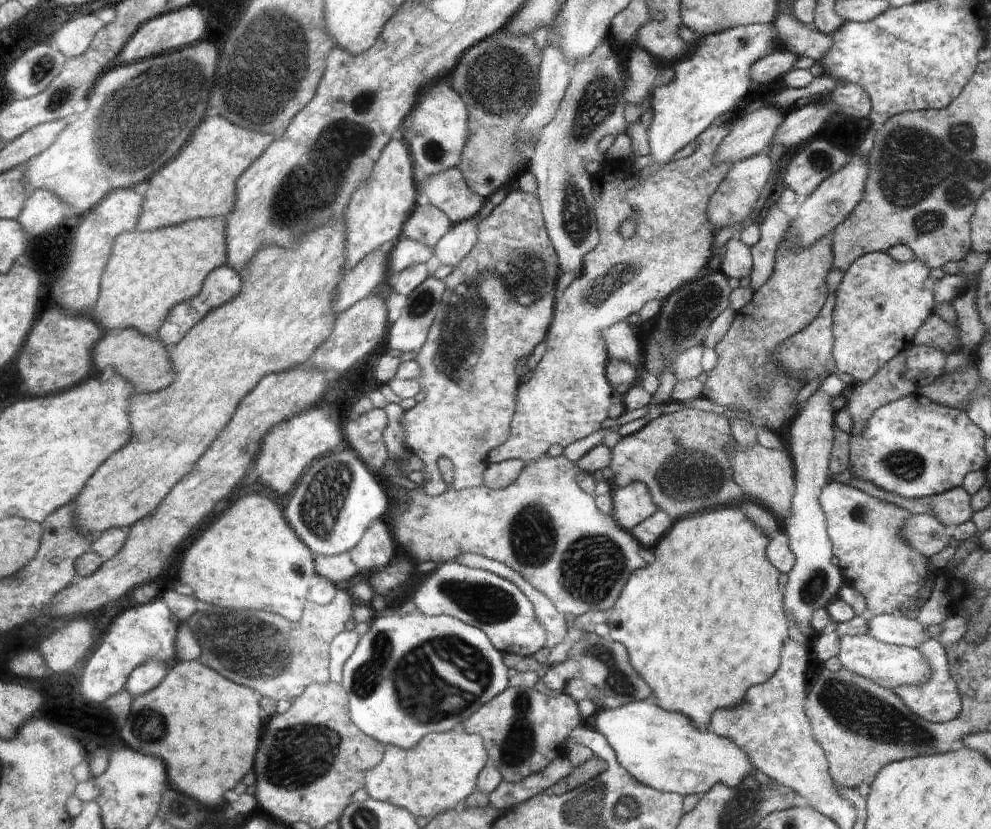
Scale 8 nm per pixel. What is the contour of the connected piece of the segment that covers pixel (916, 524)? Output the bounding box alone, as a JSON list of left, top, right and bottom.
[905,515,955,557]

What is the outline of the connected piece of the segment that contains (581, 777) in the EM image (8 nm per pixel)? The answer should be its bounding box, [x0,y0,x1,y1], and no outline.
[543,757,607,795]

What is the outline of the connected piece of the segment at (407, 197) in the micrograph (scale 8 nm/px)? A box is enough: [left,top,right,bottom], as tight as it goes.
[344,136,416,272]

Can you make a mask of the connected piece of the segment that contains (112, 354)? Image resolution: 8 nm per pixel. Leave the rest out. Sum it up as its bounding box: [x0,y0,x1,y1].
[96,329,177,392]

